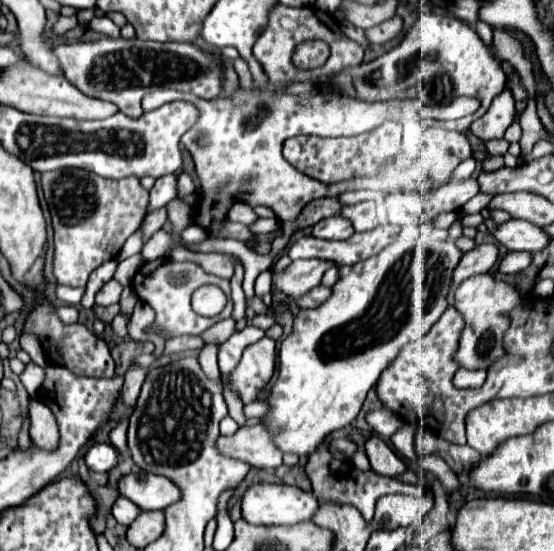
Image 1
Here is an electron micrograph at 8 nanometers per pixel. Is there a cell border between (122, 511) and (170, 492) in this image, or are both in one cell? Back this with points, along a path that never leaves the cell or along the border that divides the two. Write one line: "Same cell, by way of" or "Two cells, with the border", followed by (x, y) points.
Two cells, with the border (120, 496), (127, 497), (127, 499), (133, 501), (135, 505), (138, 505), (142, 509), (142, 511)

